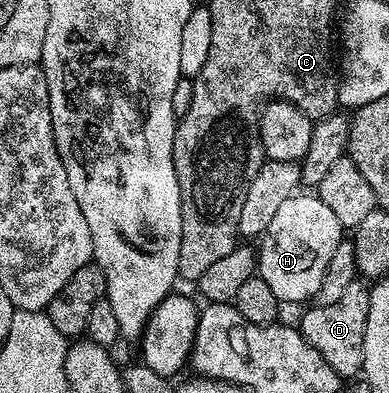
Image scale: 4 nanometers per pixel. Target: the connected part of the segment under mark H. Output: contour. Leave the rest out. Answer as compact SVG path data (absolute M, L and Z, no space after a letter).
M297 192L278 207L274 220L270 220L259 239L258 277L266 280L270 292L274 292L281 304L307 303L315 299L323 288L324 278L341 239L342 227L338 216L334 216L334 212L330 212L315 193Z

